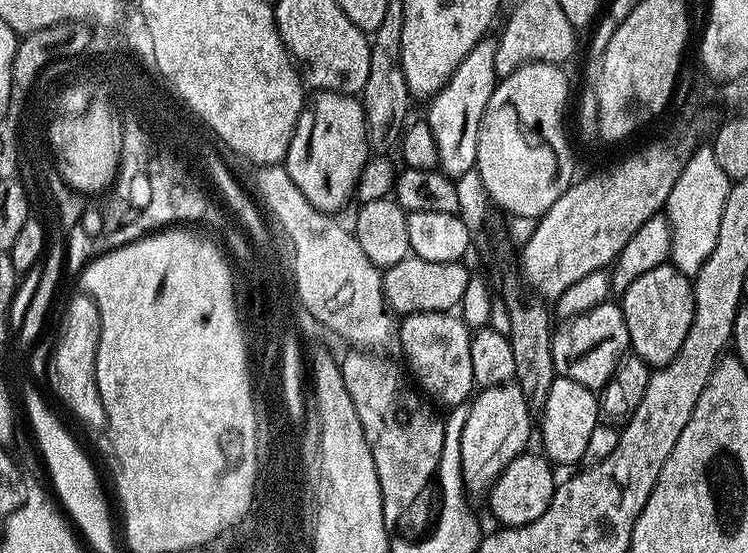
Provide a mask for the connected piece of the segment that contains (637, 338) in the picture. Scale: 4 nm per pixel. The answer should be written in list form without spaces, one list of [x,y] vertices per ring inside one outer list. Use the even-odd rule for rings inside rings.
[[[671,263],[654,266],[654,270],[646,270],[642,278],[630,282],[628,289],[622,293],[622,307],[626,318],[626,330],[631,351],[642,358],[653,369],[664,368],[682,350],[682,342],[686,342],[686,334],[690,330],[690,322],[694,318],[694,294],[692,280],[684,276]]]

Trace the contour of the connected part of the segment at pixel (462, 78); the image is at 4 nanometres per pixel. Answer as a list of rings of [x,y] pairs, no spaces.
[[[485,38],[479,40],[462,58],[458,70],[438,90],[438,94],[427,101],[428,116],[426,123],[432,131],[432,141],[436,147],[436,162],[439,171],[445,176],[461,178],[476,167],[476,147],[478,146],[478,130],[482,122],[482,114],[490,102],[490,94],[496,89],[498,77],[494,66],[496,40]]]

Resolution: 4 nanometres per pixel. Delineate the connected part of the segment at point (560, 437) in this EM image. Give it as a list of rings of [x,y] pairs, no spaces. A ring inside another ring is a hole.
[[[557,376],[546,406],[538,420],[538,440],[544,443],[543,455],[553,465],[580,464],[586,454],[590,433],[596,424],[601,423],[600,402],[597,393],[591,388],[574,382],[569,376]],[[541,419],[541,420],[540,420]]]

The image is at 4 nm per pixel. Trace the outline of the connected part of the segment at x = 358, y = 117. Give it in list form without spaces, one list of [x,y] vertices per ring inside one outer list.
[[[316,92],[313,97],[298,118],[282,166],[319,212],[336,214],[355,197],[356,183],[370,159],[366,114],[363,103],[352,94]]]

